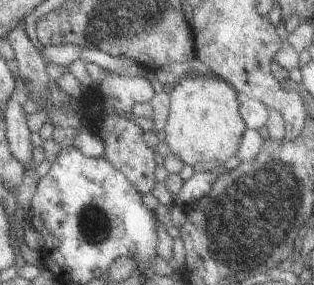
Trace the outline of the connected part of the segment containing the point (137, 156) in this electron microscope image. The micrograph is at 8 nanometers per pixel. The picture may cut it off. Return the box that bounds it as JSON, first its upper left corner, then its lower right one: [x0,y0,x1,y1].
[78,71,154,194]

